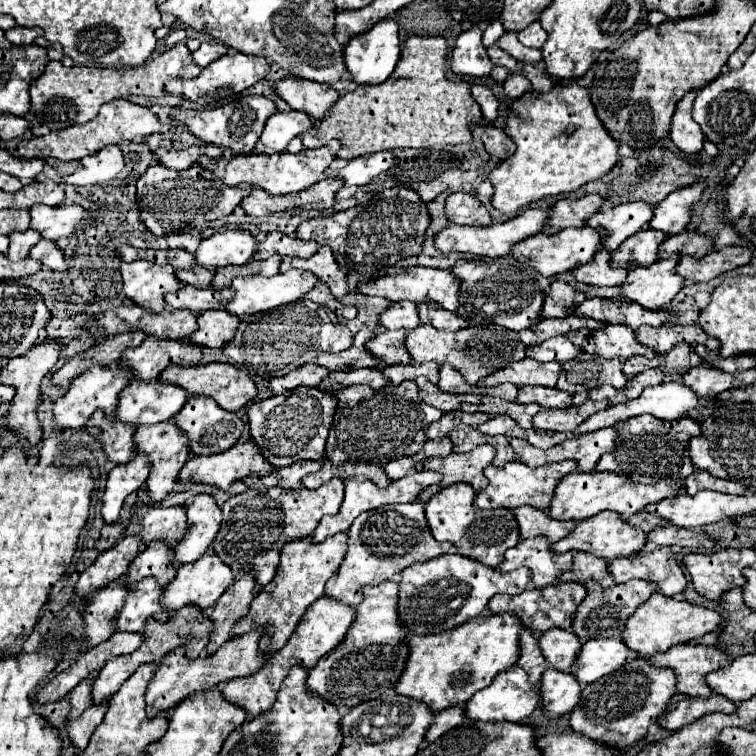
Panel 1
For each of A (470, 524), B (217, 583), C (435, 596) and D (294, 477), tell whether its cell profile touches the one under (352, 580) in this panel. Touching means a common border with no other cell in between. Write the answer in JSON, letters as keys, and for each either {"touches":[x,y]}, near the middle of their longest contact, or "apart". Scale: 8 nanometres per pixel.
{"A":{"touches":[431,534]},"B":"apart","C":{"touches":[423,562]},"D":"apart"}

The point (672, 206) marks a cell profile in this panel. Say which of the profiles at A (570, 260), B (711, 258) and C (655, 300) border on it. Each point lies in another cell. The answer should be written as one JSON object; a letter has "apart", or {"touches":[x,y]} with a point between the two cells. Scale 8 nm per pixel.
{"A":"apart","B":"apart","C":"apart"}

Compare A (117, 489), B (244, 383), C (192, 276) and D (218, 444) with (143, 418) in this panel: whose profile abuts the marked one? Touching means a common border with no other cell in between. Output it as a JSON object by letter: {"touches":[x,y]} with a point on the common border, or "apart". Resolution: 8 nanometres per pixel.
{"A":"apart","B":{"touches":[173,385]},"C":"apart","D":{"touches":[181,407]}}

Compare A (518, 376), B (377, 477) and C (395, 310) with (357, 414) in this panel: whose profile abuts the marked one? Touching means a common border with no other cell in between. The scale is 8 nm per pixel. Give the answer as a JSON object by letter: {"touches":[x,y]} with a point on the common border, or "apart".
{"A":"apart","B":{"touches":[369,462]},"C":"apart"}

